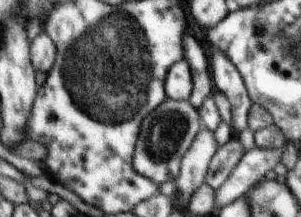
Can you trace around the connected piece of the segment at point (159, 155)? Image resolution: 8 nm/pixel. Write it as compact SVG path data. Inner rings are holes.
M168 97L141 122L132 157L133 169L157 186L165 181L174 181L183 156L201 129L200 115L189 100L174 100Z

